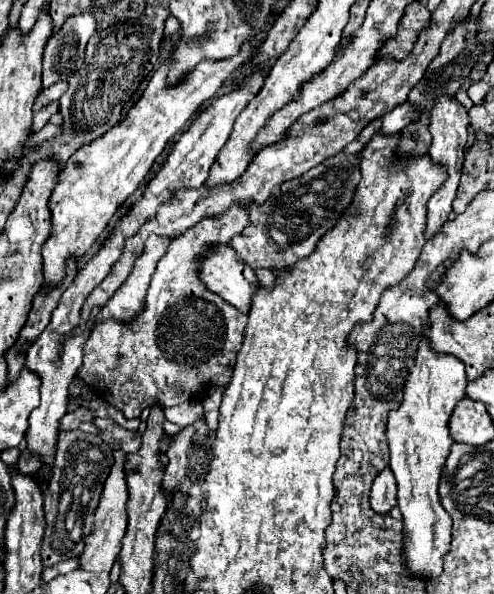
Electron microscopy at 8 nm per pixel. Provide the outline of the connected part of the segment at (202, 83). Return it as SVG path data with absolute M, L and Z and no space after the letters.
M262 31L256 39L244 43L240 53L232 59L202 61L192 73L186 75L186 81L178 83L176 87L168 85L166 73L170 59L166 59L150 79L138 103L128 111L128 115L102 137L94 139L90 145L80 147L68 159L50 197L52 233L42 247L42 289L54 289L62 283L68 259L82 261L82 257L104 235L106 227L112 223L118 209L124 207L128 197L144 181L154 159L164 151L166 143L180 129L186 127L186 123L200 111L200 107L208 99L214 97L214 93L224 85L228 75L236 71L252 55L252 49L266 37L266 33L268 31Z

